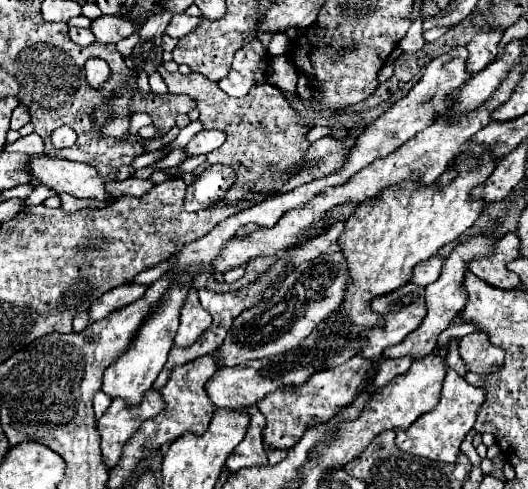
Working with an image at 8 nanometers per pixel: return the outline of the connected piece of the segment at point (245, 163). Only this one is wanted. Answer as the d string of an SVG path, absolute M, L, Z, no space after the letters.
M159 67L169 93L189 95L199 109L199 121L203 129L219 129L227 135L227 141L207 153L207 163L221 163L231 165L237 179L235 185L225 193L221 203L235 205L237 201L249 201L249 197L267 197L281 189L293 173L307 169L313 163L305 161L305 153L309 149L309 127L301 121L301 115L289 105L287 97L273 85L263 83L255 85L245 97L233 99L215 81L209 81L201 73L169 73L165 67Z

